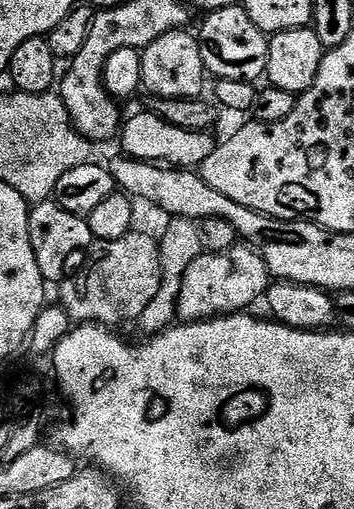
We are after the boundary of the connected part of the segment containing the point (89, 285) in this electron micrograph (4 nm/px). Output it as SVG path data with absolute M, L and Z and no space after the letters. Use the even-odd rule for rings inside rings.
M130 232L125 238L116 240L95 240L86 253L87 261L79 273L68 275L67 279L58 285L61 307L71 316L72 321L85 324L101 324L116 326L126 320L138 321L145 308L161 290L162 258L159 256L160 241L145 234Z

